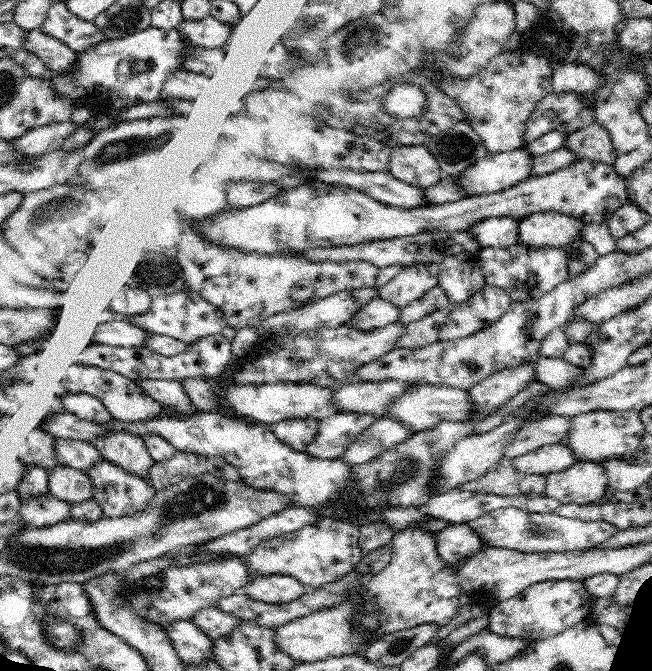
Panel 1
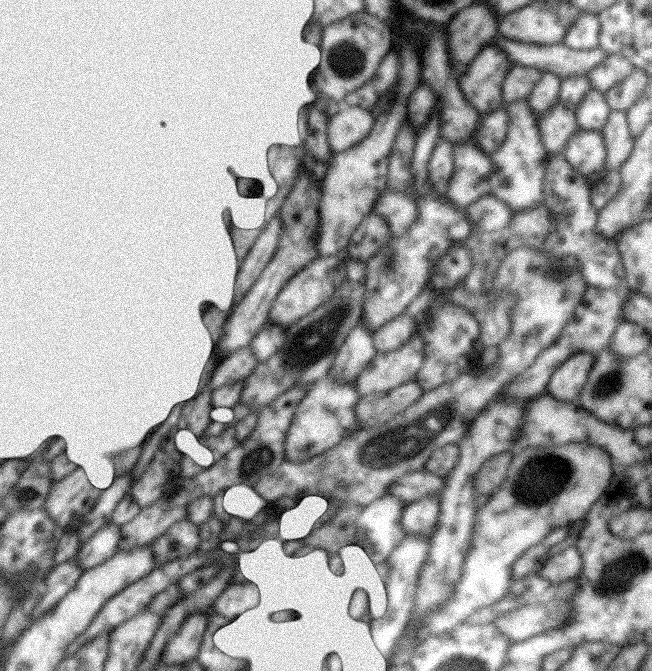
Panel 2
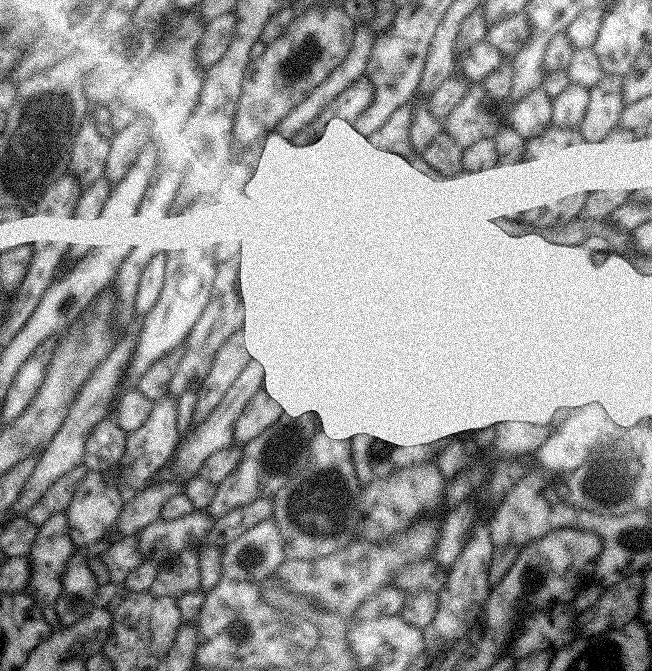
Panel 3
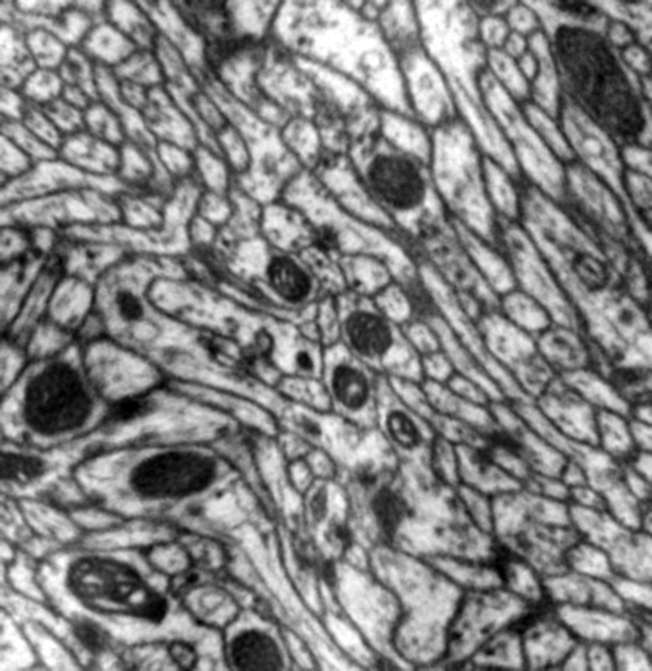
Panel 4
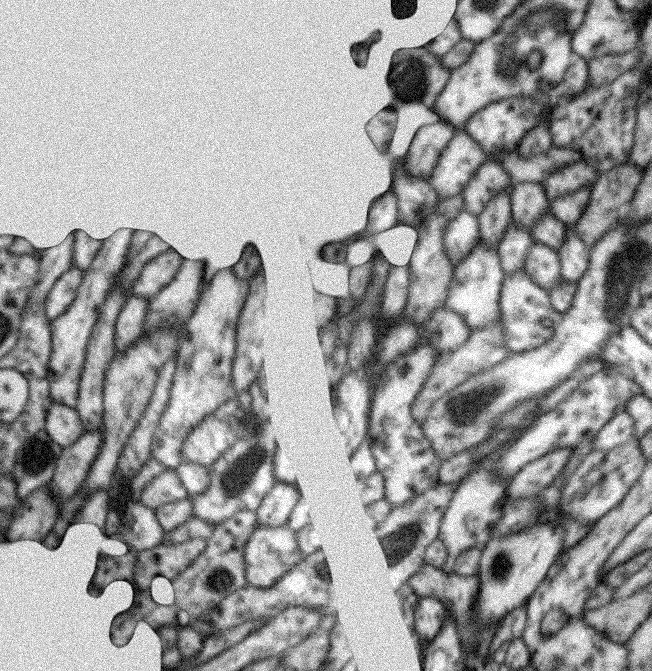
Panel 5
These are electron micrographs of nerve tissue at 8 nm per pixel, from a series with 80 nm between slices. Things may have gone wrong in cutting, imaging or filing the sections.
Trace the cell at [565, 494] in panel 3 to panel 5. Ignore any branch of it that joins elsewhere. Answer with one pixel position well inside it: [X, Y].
[599, 485]

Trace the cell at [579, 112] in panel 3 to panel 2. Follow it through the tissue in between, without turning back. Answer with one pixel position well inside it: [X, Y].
[592, 115]

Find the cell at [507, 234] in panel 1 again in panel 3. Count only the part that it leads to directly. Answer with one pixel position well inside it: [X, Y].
[152, 446]

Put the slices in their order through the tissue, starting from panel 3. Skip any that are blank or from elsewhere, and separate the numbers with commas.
3, 4, 2, 5, 1

